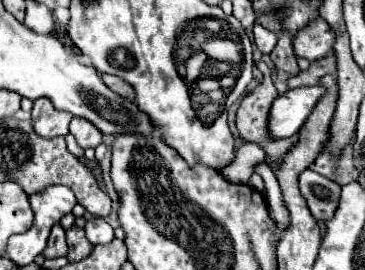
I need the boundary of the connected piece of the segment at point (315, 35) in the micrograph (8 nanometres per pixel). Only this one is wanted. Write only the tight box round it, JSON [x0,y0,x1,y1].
[293,18,333,62]

